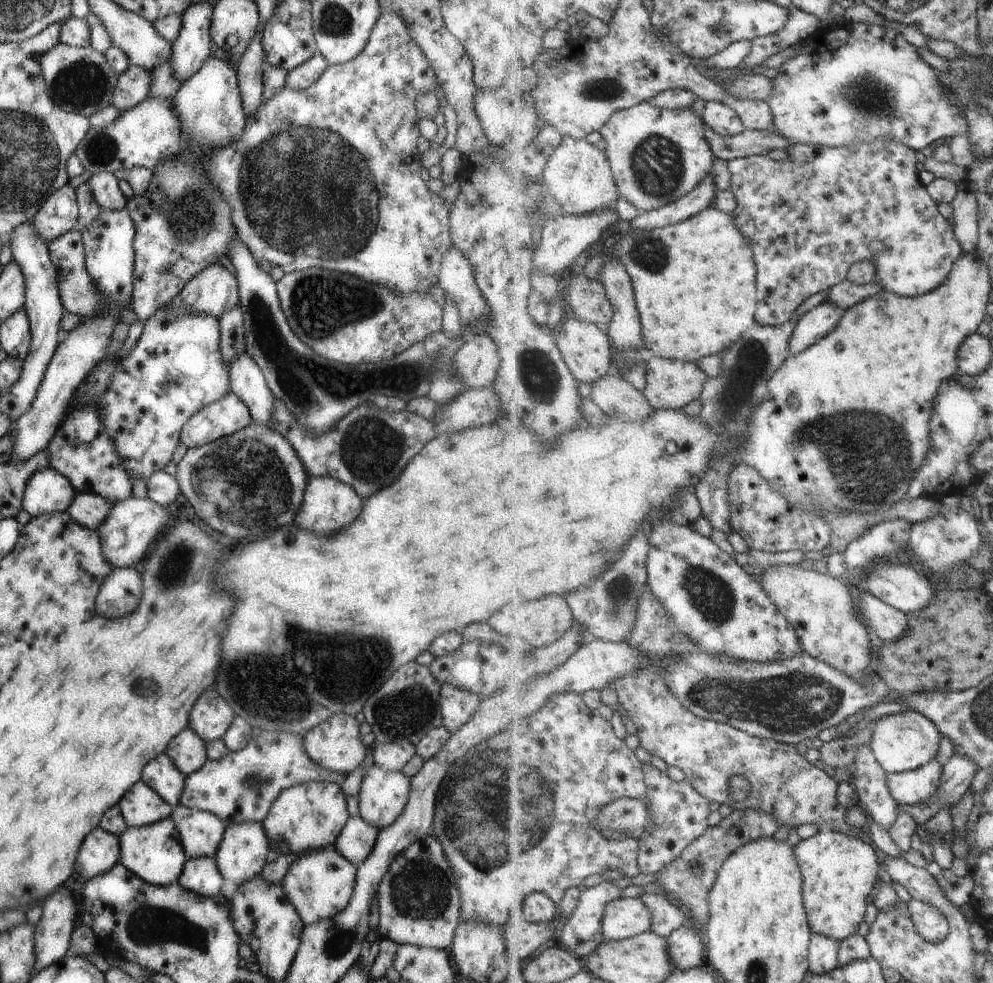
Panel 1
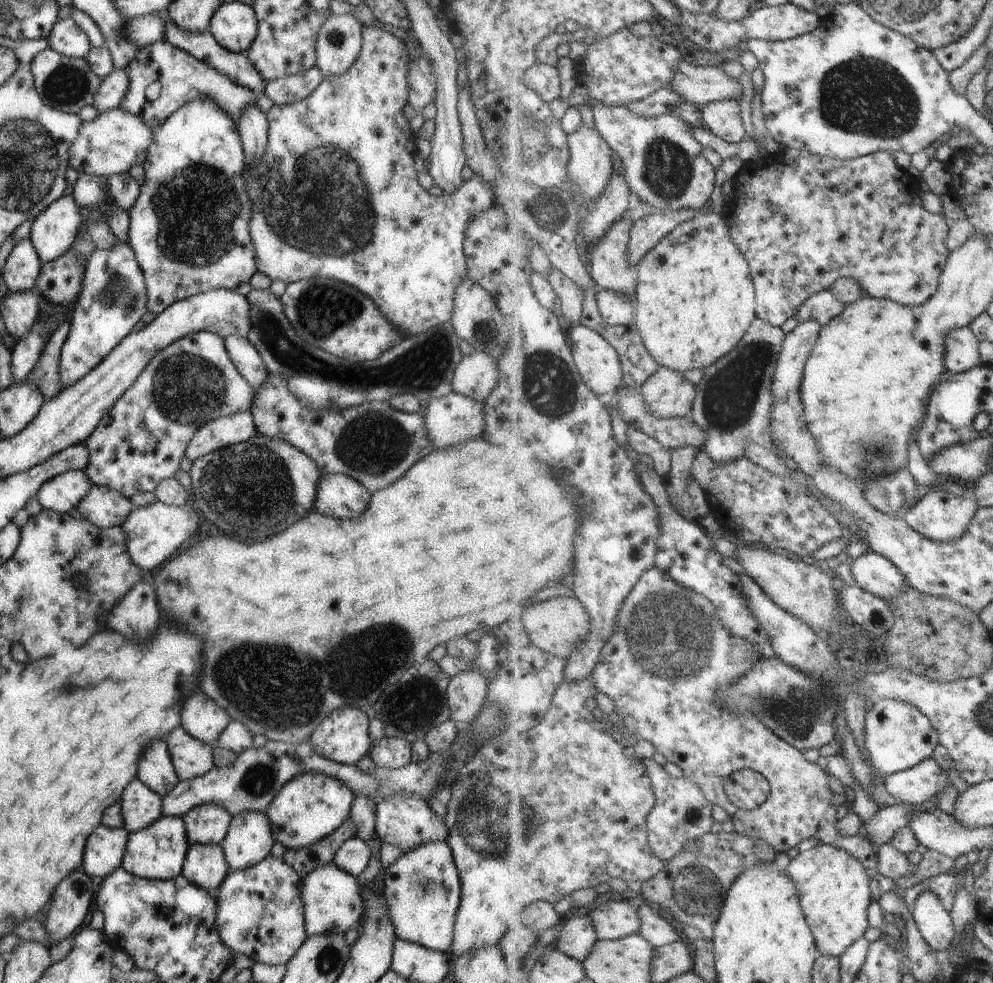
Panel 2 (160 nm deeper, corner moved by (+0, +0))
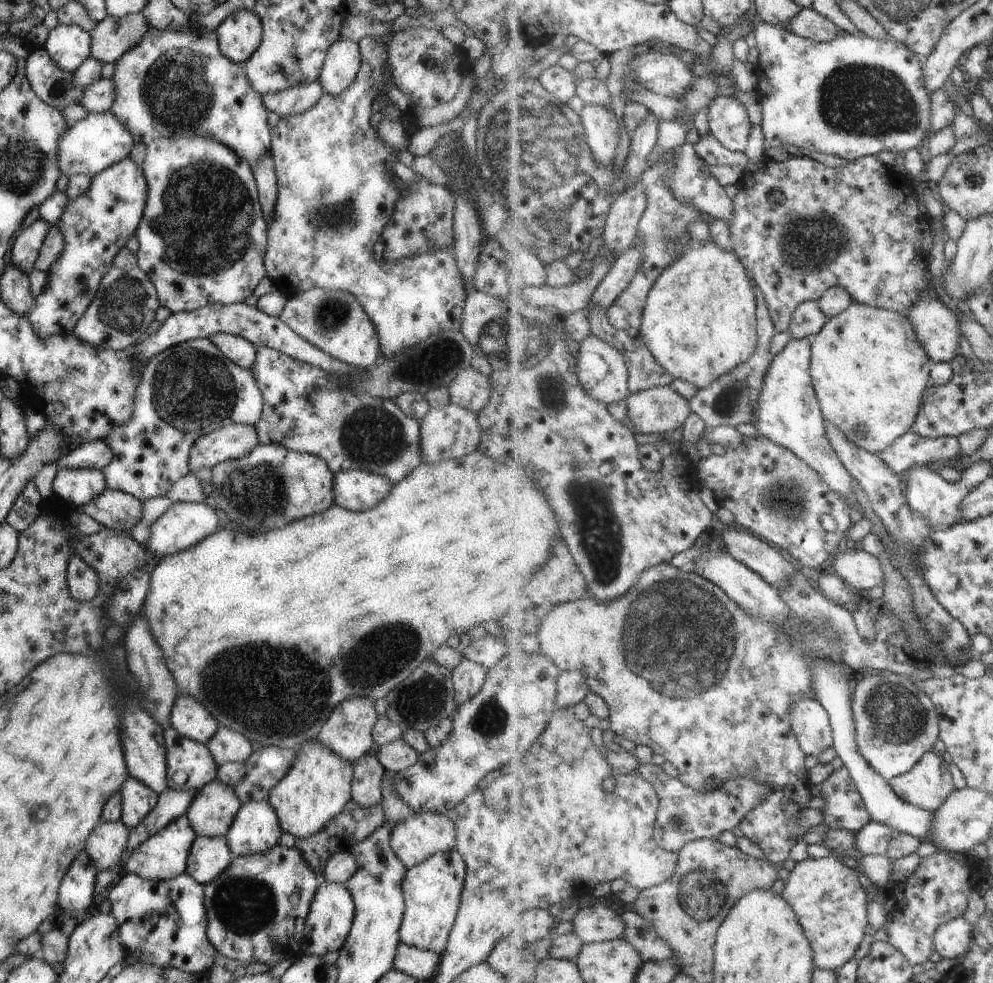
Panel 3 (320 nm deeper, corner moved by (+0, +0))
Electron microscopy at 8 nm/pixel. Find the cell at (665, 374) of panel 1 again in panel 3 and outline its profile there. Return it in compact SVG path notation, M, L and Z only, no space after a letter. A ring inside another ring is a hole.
M655 387L646 391L630 394L627 398L626 416L632 423L633 432L637 436L665 435L665 432L683 429L684 422L689 418L691 405L681 394L677 394L673 388Z

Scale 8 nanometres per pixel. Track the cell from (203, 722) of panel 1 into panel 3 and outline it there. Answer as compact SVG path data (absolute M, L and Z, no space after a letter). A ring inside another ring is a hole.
M177 693L169 718L170 726L178 735L204 745L218 729L209 711L189 695Z

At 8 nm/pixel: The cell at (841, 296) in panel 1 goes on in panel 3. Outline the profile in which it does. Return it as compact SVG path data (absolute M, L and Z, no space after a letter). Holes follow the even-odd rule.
M818 301L801 303L793 313L789 334L792 339L803 340L817 336L826 325L828 316L821 310Z

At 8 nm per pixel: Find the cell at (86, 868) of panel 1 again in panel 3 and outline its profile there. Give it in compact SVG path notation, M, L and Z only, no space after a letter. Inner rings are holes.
M117 819L99 822L85 840L85 852L96 871L111 868L118 863L121 851L125 848L129 829Z

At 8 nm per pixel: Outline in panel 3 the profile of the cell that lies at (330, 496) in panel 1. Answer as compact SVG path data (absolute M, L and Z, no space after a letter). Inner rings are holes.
M355 469L332 473L332 485L334 504L353 512L373 508L393 486L387 477Z

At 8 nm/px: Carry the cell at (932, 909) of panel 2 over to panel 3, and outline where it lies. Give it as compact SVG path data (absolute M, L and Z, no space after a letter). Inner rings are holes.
M965 918L952 920L937 931L936 952L942 958L954 959L965 956L972 947L971 937L975 927L972 927Z

